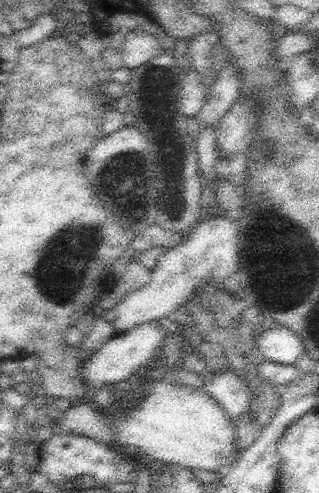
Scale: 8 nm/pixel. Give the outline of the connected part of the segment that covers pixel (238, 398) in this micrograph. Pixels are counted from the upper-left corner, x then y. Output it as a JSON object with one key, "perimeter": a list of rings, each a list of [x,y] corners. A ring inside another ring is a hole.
{"perimeter":[[[230,367],[221,373],[210,372],[204,390],[223,406],[235,426],[239,417],[251,405],[251,392],[247,388],[247,382]]]}

